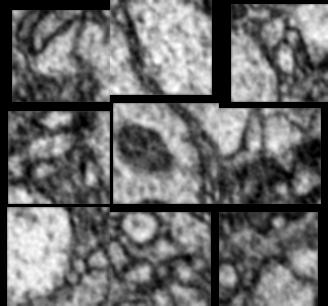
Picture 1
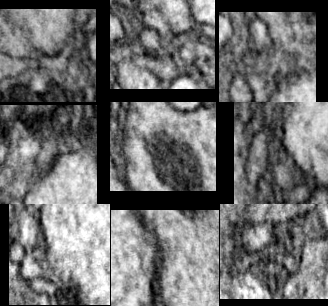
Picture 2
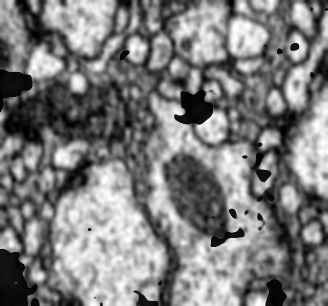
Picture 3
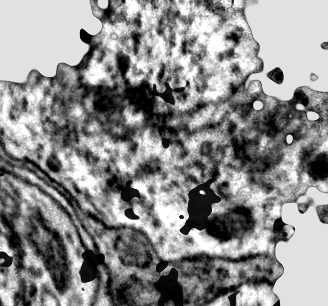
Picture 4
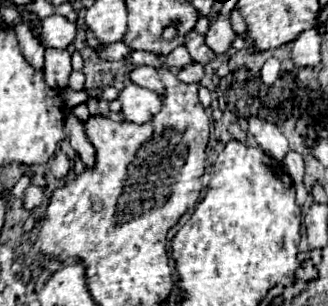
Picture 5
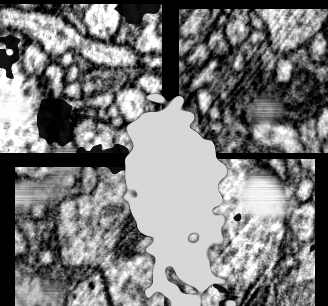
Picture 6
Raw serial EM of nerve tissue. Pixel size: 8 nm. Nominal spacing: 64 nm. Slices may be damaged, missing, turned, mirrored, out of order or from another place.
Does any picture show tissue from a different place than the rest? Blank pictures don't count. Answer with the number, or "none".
4

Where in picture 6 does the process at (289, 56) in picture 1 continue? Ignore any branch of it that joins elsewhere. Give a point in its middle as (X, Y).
(303, 218)

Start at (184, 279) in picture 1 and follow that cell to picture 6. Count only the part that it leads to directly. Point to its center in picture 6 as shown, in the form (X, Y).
(199, 56)

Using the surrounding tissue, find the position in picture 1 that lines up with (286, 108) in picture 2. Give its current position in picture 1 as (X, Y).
(75, 245)

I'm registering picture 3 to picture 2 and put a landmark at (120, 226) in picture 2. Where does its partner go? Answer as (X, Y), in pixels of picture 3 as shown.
(134, 235)

